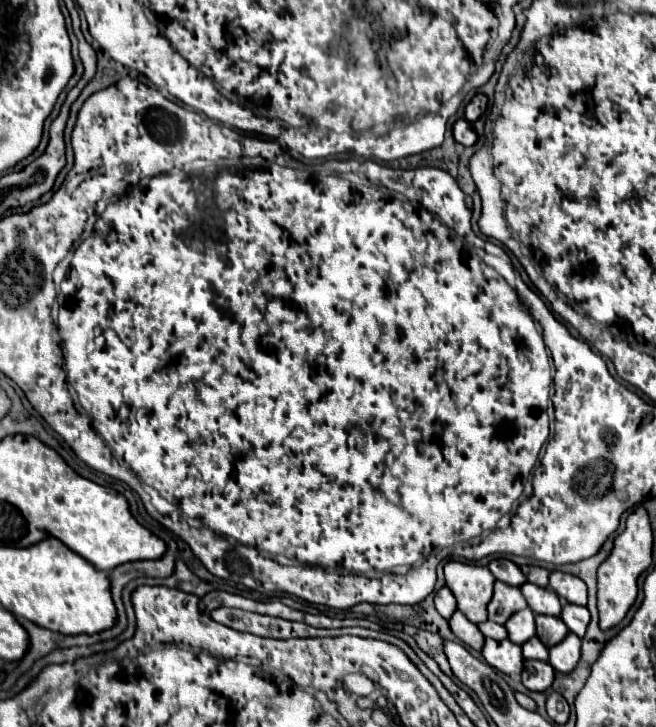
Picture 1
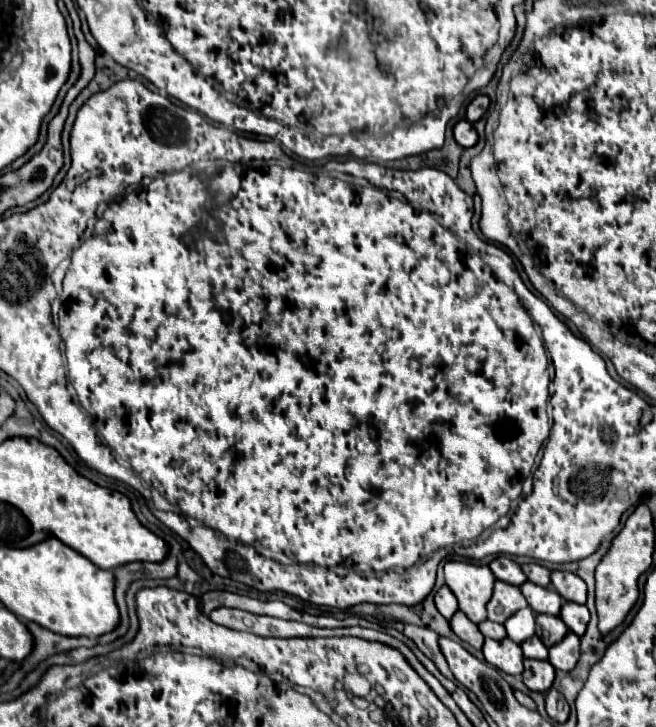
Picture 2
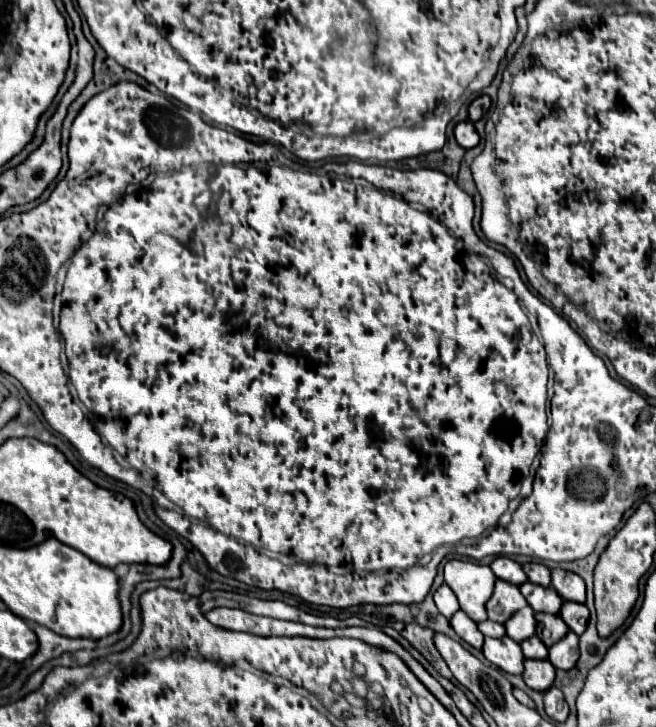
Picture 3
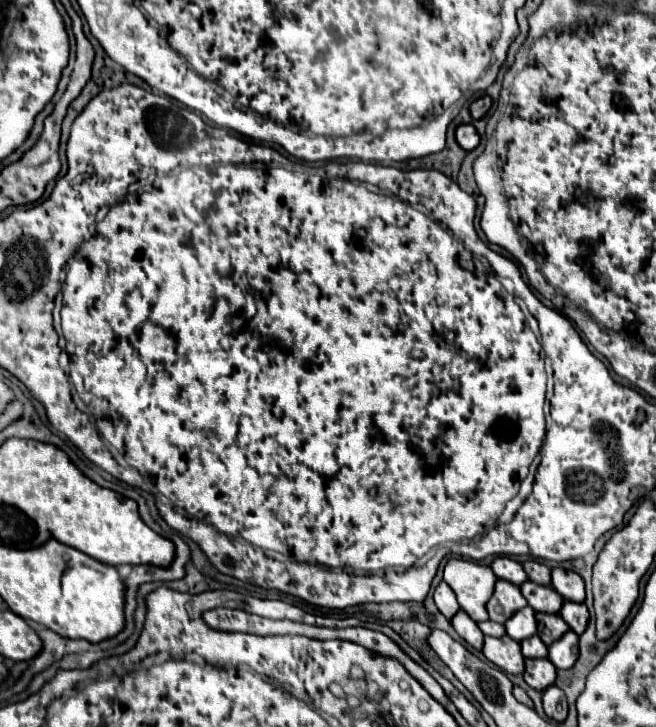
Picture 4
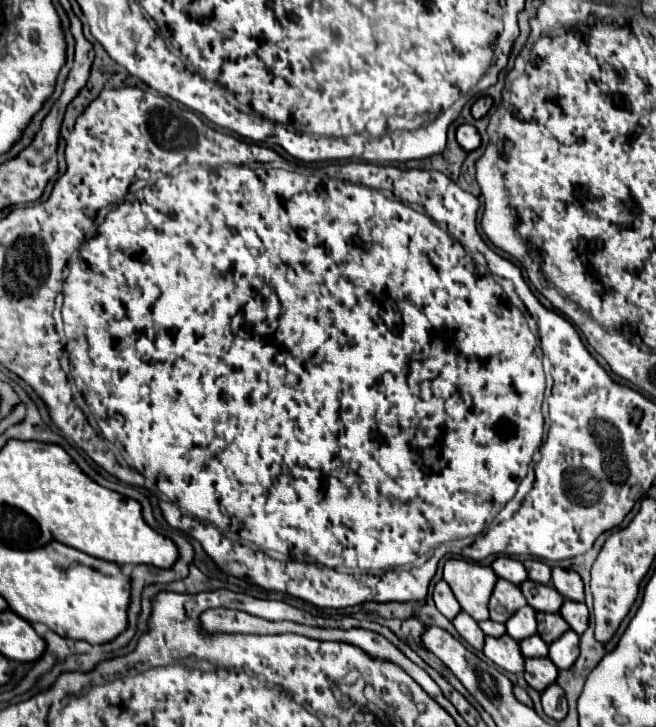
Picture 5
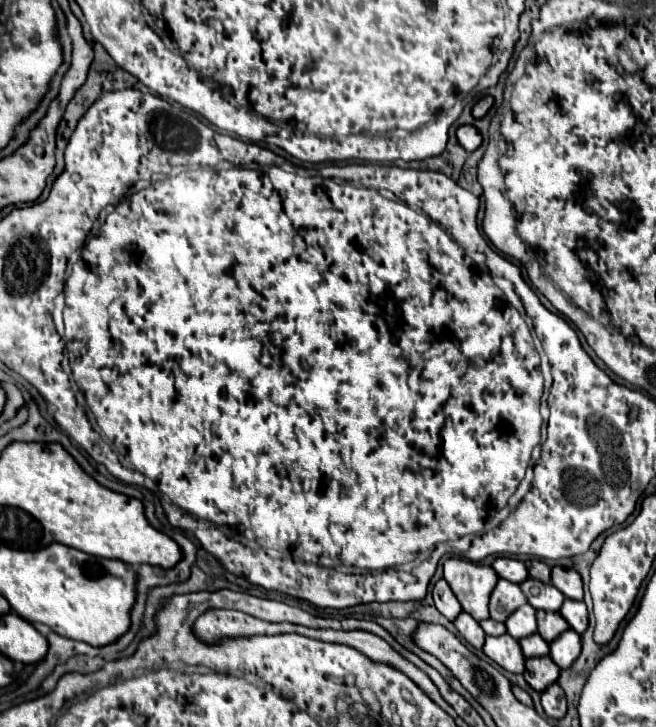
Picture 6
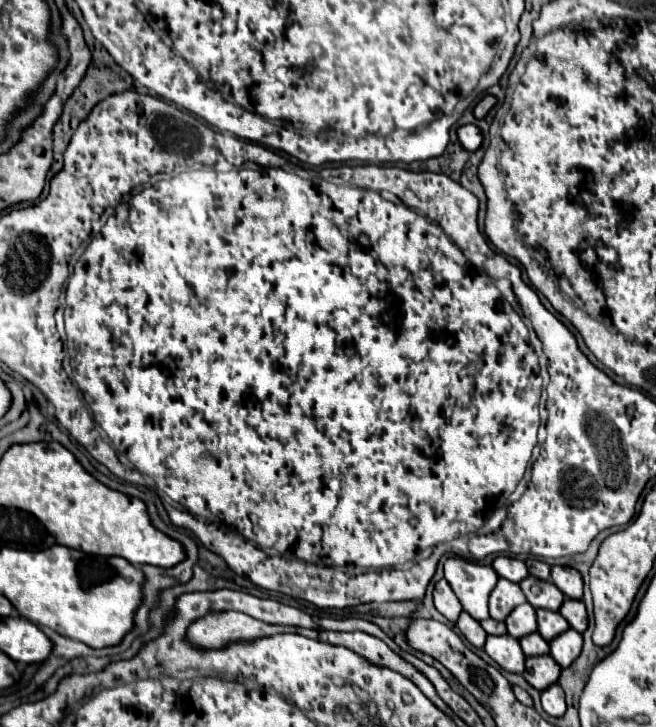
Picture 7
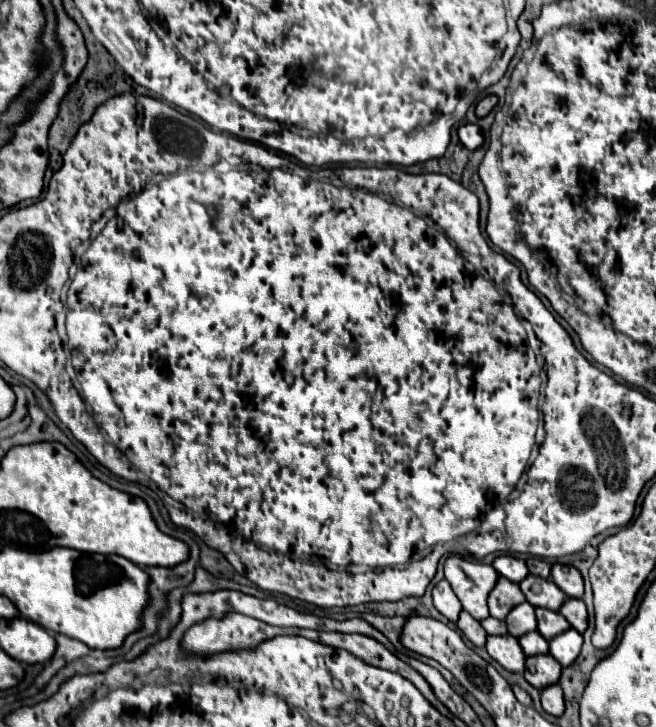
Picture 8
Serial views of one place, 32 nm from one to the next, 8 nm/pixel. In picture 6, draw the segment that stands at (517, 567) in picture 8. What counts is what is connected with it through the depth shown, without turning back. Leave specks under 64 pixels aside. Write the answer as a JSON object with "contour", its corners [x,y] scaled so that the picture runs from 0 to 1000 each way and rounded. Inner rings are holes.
{"contour":[[[759,765],[750,776],[750,781],[756,784],[756,790],[768,798],[777,798],[784,803],[796,803],[805,795],[802,779],[799,773],[787,770],[787,768],[771,768],[771,765]]]}

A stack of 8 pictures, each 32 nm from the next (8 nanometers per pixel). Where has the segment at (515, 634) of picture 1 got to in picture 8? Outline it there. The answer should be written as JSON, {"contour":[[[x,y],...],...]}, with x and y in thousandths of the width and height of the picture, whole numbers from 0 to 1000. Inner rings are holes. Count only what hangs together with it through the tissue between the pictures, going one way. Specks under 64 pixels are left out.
{"contour":[[[805,828],[790,831],[774,847],[771,847],[771,858],[774,858],[774,872],[780,872],[784,878],[793,878],[805,869],[817,867],[817,847],[814,847],[814,834]]]}

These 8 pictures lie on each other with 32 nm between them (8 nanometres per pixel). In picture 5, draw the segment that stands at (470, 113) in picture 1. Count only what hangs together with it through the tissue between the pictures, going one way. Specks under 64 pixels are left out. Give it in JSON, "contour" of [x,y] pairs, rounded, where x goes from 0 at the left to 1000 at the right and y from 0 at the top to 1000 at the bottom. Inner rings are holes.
{"contour":[[[735,132],[735,135],[729,135],[729,138],[720,143],[720,160],[729,165],[729,162],[738,161],[748,147],[750,135],[747,135],[747,132]]]}

